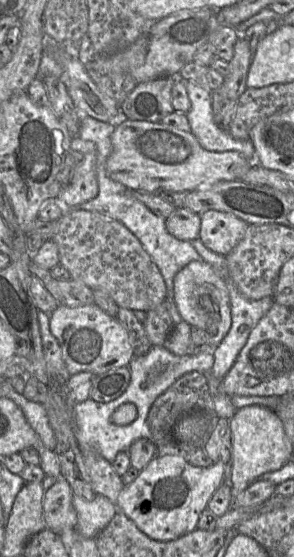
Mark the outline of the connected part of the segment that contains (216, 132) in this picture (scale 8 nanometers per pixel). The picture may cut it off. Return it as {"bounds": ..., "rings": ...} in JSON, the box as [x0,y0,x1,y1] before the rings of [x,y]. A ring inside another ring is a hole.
{"bounds":[184,81,257,163],"rings":[[[184,81],[191,108],[186,113],[190,132],[201,147],[213,152],[237,151],[250,163],[257,161],[255,148],[250,140],[237,140],[229,131],[220,128],[214,121],[212,93],[192,82]]]}

